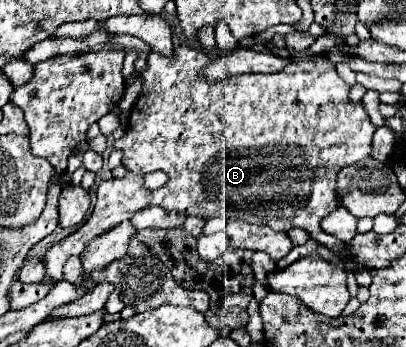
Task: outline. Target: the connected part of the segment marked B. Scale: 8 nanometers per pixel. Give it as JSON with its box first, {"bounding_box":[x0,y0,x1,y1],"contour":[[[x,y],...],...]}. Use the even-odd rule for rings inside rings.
{"bounding_box":[42,45,376,283],"contour":[[[188,45],[176,47],[170,57],[148,57],[146,67],[142,69],[142,91],[132,107],[128,131],[122,139],[114,141],[116,149],[124,149],[122,165],[126,167],[126,175],[122,179],[102,181],[98,187],[98,201],[88,221],[44,253],[42,263],[46,263],[46,275],[42,283],[60,283],[64,279],[62,273],[68,257],[80,257],[92,239],[130,219],[136,211],[154,205],[166,211],[180,211],[204,219],[228,217],[254,225],[268,225],[274,231],[300,227],[310,235],[310,239],[318,241],[342,259],[348,271],[364,271],[364,265],[352,261],[352,253],[346,243],[320,229],[320,221],[332,213],[332,209],[338,209],[334,193],[338,171],[368,157],[372,151],[370,143],[376,129],[362,103],[354,105],[350,101],[350,85],[336,73],[334,63],[324,59],[290,63],[282,73],[272,75],[246,73],[226,77],[222,81],[204,81],[200,77],[200,69],[214,57],[220,57],[216,49],[206,53],[204,49]],[[156,169],[168,173],[170,181],[164,187],[150,191],[144,187],[144,175]]]}

